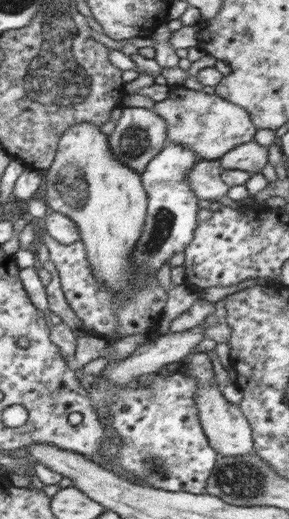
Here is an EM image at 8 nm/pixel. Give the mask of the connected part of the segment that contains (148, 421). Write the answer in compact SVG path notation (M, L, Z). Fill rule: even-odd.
M177 363L166 365L155 373L142 375L121 387L115 387L111 380L98 375L97 384L86 387L87 395L92 406L96 408L101 424L104 425L104 431L106 426L111 426L116 431L116 435L122 439L122 447L115 460L125 472L131 472L152 488L168 492L204 494L207 492L208 477L219 456L210 447L199 421L195 403L199 380L179 371L177 365ZM105 396L111 396L111 401L105 401Z

